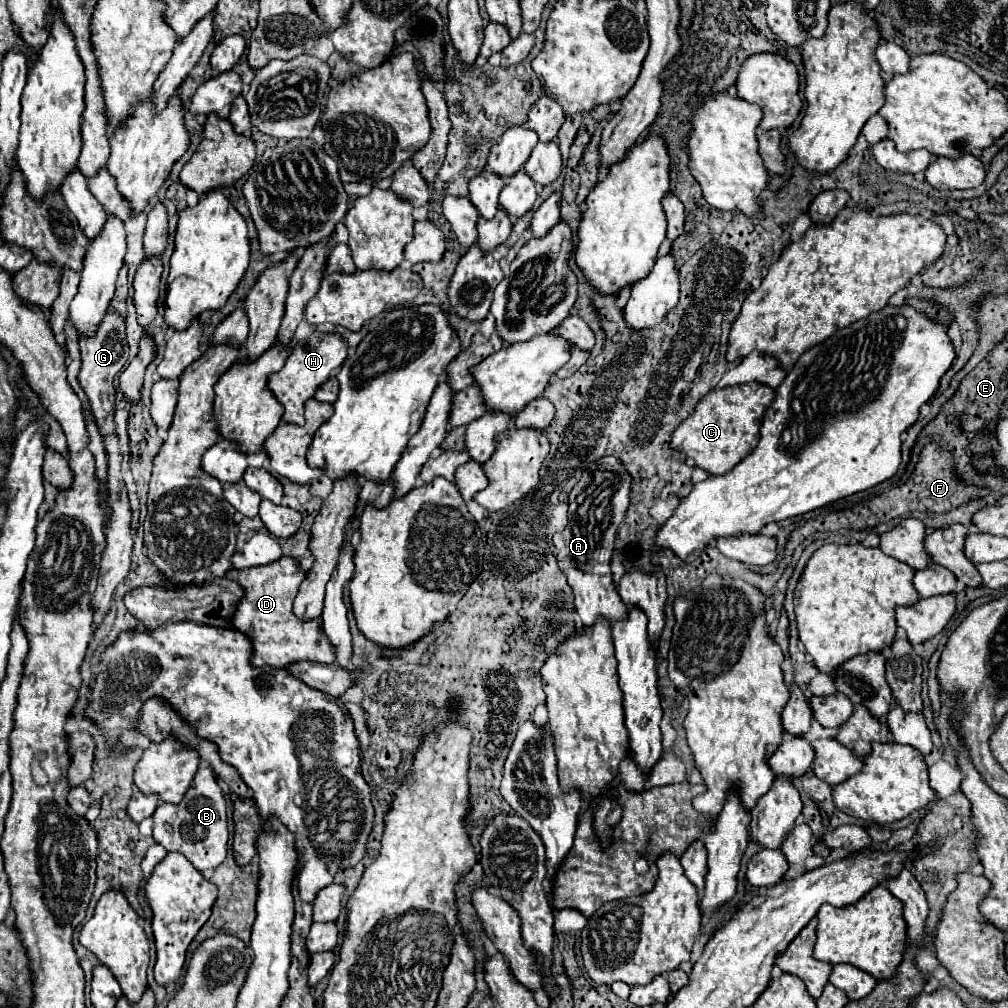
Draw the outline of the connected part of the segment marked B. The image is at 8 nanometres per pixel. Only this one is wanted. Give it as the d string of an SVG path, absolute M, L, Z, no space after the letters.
M201 764L197 776L185 798L179 804L161 802L153 814L153 840L165 846L169 852L181 852L191 860L191 864L203 872L207 868L217 868L227 856L227 802L223 790L209 764Z

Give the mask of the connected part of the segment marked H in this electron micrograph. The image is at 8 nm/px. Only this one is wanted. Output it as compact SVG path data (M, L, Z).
M315 332L307 340L295 340L293 342L293 354L287 358L285 366L269 376L269 388L277 396L277 400L285 406L283 420L293 422L303 426L305 424L305 402L311 400L317 392L317 386L327 382L333 372L343 366L347 358L347 340L341 338L339 334L329 334L329 332Z

